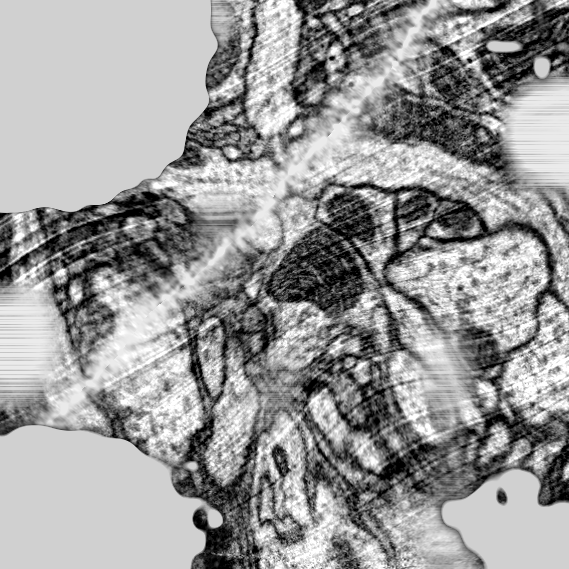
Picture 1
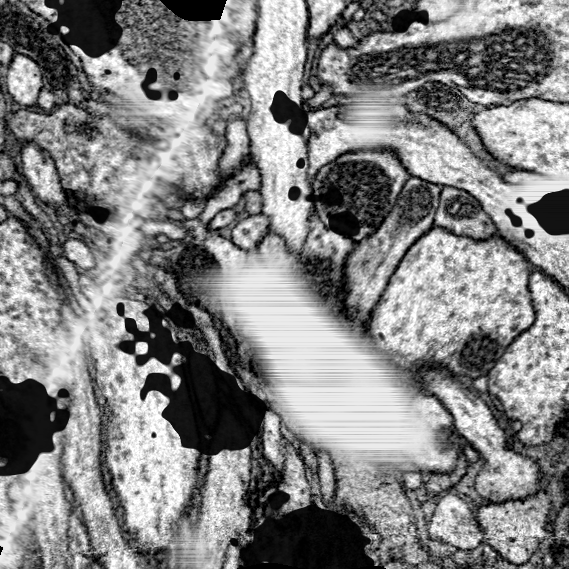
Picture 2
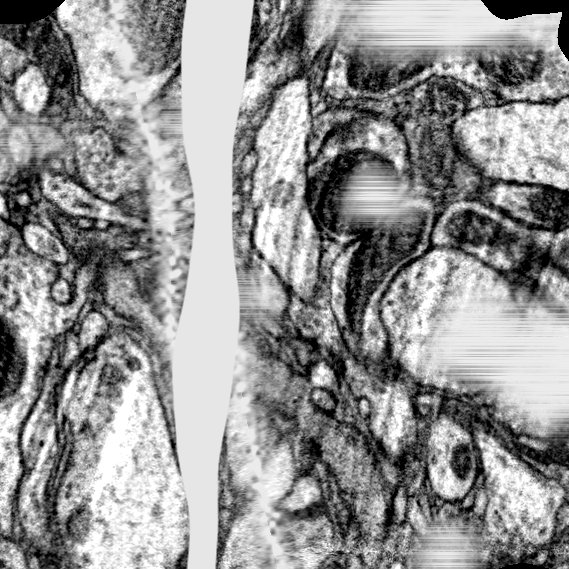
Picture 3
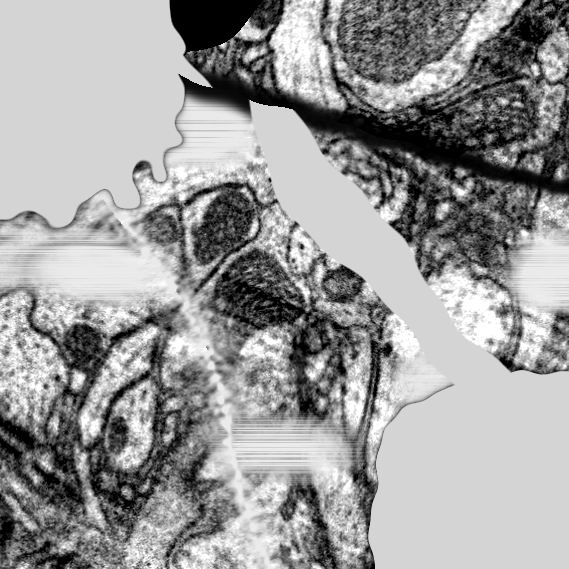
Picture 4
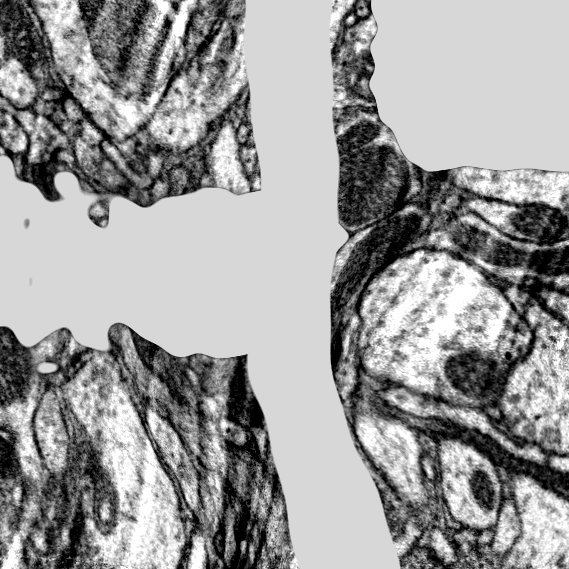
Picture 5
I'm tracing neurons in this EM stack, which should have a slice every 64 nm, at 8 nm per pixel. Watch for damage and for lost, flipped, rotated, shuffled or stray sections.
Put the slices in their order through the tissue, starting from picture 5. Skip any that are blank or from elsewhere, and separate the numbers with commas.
5, 3, 2, 4, 1

